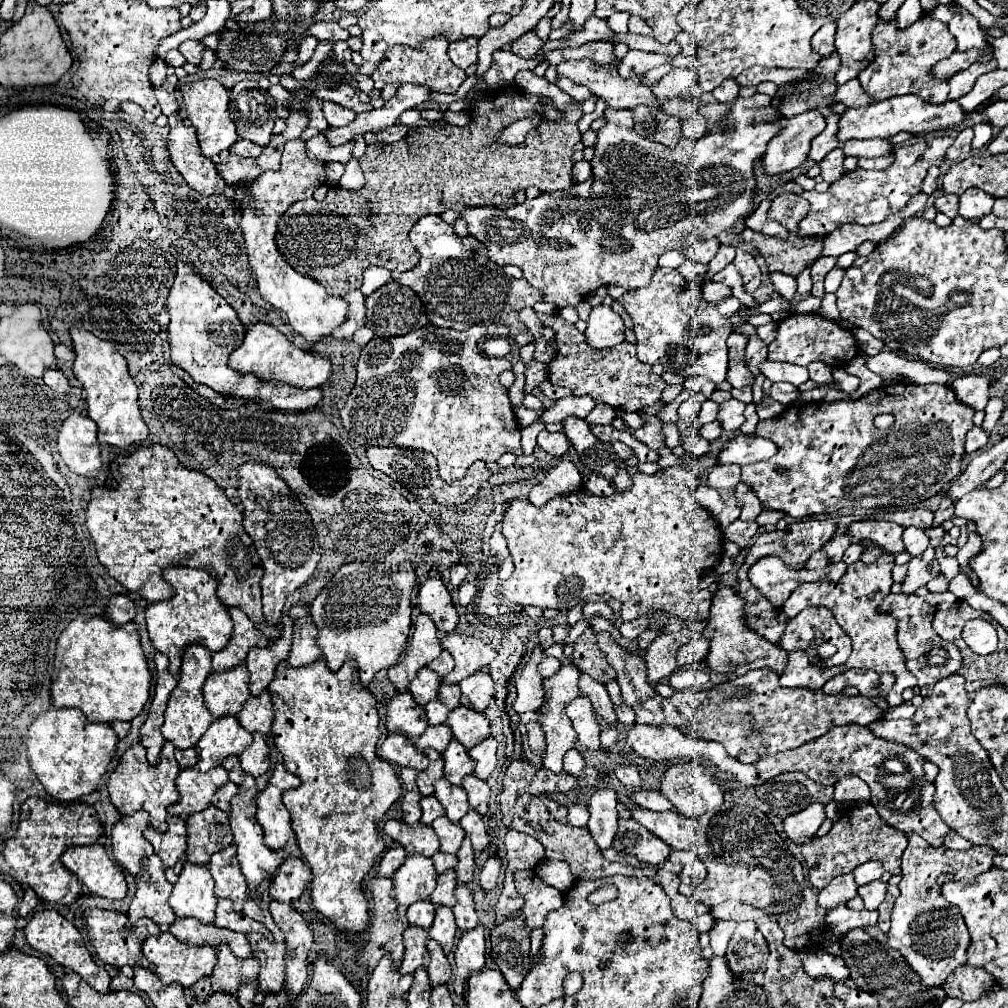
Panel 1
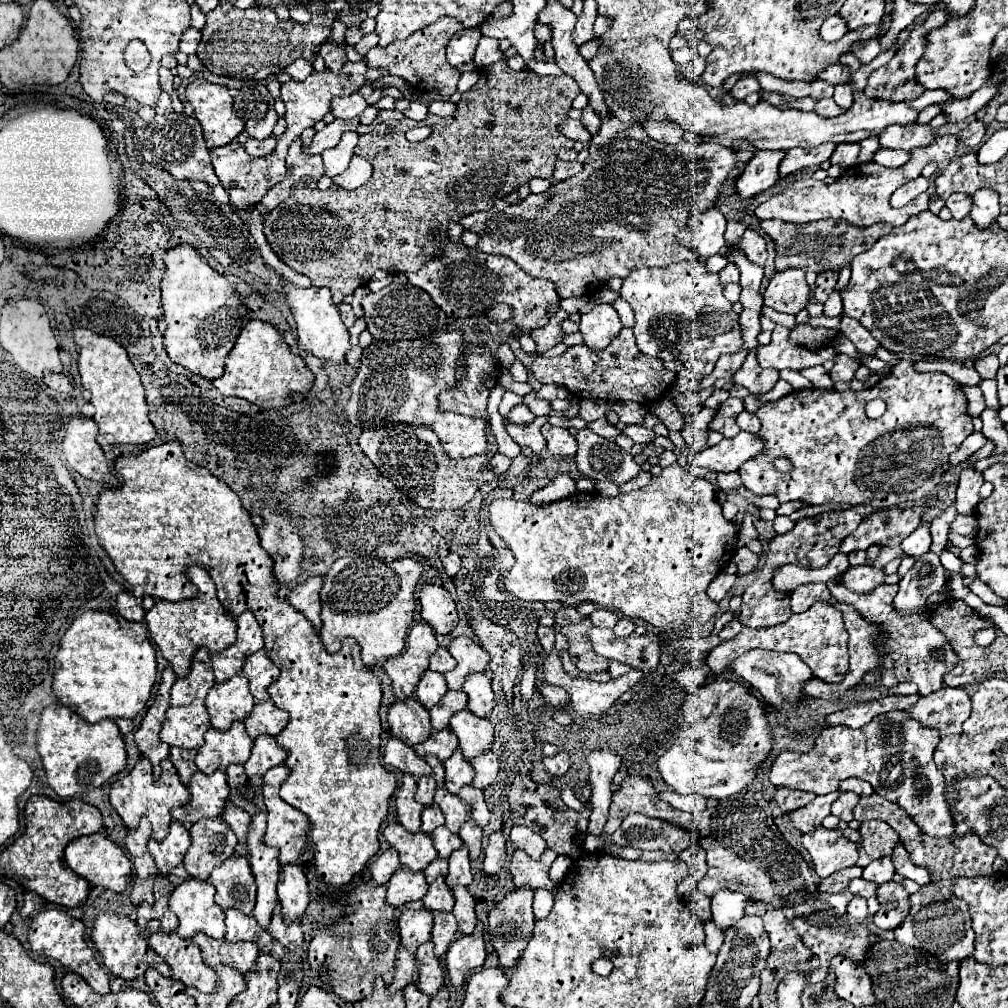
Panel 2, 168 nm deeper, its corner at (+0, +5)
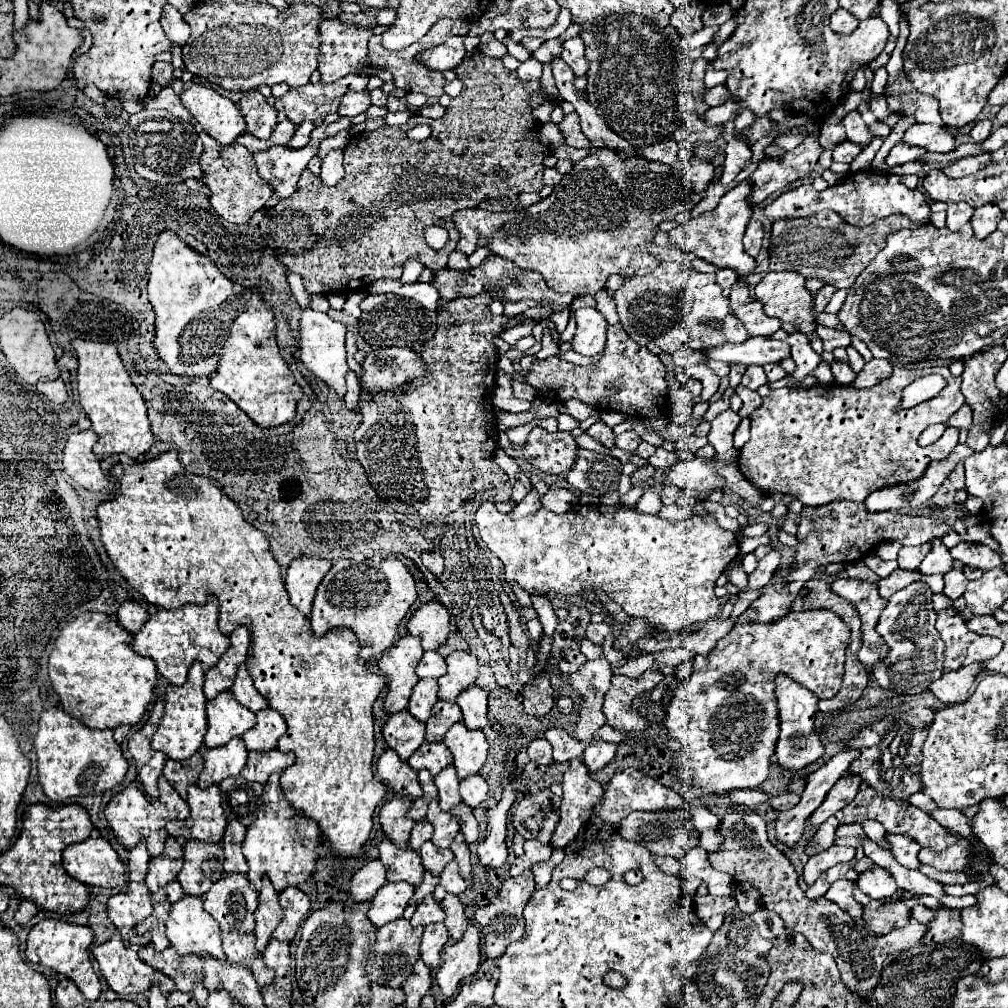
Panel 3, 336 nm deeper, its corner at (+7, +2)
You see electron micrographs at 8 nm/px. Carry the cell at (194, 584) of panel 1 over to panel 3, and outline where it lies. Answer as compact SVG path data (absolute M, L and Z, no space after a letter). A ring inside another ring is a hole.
M210 597L204 605L182 605L174 611L158 611L148 623L144 623L138 635L134 635L132 643L132 649L142 657L150 657L156 663L158 673L172 685L182 685L186 681L188 669L194 661L214 667L228 647L230 639L218 629L216 597Z

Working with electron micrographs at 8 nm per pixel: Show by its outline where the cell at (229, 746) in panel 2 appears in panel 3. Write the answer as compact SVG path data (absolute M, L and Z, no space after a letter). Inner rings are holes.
M232 739L224 747L208 749L202 747L204 753L204 771L200 775L200 787L208 789L210 785L220 785L220 781L228 777L236 777L246 767L246 747L242 739Z

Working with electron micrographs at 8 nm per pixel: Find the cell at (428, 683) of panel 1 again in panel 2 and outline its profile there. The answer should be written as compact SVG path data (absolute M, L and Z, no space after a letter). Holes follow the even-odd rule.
M427 670L427 672L423 674L423 678L419 680L417 688L415 688L417 700L419 700L427 710L433 708L433 706L443 698L445 692L447 692L447 684L445 684L443 674L433 672L433 670Z

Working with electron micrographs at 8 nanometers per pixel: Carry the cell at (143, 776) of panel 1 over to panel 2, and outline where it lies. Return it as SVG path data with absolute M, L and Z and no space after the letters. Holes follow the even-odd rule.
M141 756L137 760L137 764L133 766L133 770L125 776L125 778L119 778L113 786L111 786L111 794L109 794L109 800L111 800L111 806L117 810L117 814L123 818L125 826L127 828L135 828L139 824L139 818L145 814L153 826L153 838L155 840L163 840L169 832L169 822L171 822L171 808L175 806L183 806L187 804L189 800L189 790L181 784L179 780L179 774L173 766L173 762L169 758L165 758L161 762L161 768L163 768L163 774L159 776L159 780L153 780L153 774L151 770L147 770L147 766L151 768L149 762L145 762L147 758Z

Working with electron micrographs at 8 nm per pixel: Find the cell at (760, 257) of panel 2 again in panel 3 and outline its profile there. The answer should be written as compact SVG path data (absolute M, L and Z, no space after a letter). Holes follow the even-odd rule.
M750 219L748 227L746 227L746 235L744 235L744 249L748 255L756 257L762 245L762 237L764 237L764 229L762 223L758 219Z

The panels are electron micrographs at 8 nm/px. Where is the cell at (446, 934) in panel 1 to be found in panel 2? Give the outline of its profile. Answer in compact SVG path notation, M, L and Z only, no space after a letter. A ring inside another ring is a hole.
M433 912L435 914L435 926L433 926L433 942L435 942L435 956L443 956L451 942L455 940L453 936L457 934L457 922L453 912Z

